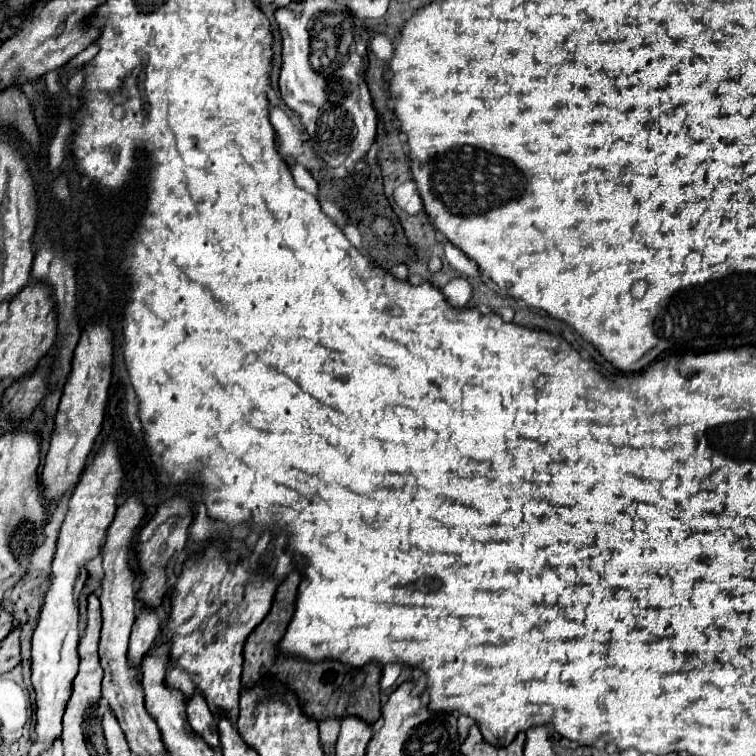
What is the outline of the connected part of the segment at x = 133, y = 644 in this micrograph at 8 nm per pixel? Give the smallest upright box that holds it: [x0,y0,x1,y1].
[129,608,161,668]

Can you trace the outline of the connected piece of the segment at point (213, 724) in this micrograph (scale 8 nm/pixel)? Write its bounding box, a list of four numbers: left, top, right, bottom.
[187,694,219,748]

